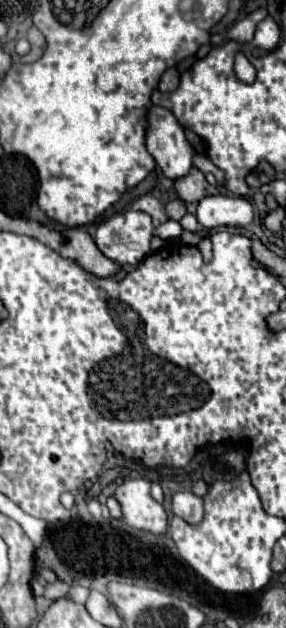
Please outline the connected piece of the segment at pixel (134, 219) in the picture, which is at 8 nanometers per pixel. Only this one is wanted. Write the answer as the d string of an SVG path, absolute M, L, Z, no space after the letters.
M125 211L99 223L95 233L97 247L115 263L139 265L149 253L153 237L151 217L143 211Z

